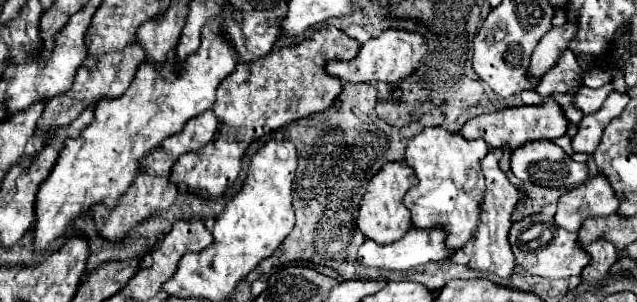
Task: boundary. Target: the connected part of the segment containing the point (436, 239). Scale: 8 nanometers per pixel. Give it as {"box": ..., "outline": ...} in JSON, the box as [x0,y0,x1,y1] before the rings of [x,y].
{"box":[358,226,450,270],"outline":[[[434,226],[434,230],[410,228],[404,234],[404,238],[400,238],[398,242],[392,242],[388,246],[378,246],[376,242],[366,240],[358,250],[358,260],[364,266],[378,266],[378,268],[386,268],[386,270],[410,270],[410,268],[418,268],[428,262],[440,262],[446,258],[450,258],[450,250],[446,250],[446,230],[442,230],[442,226]]]}

